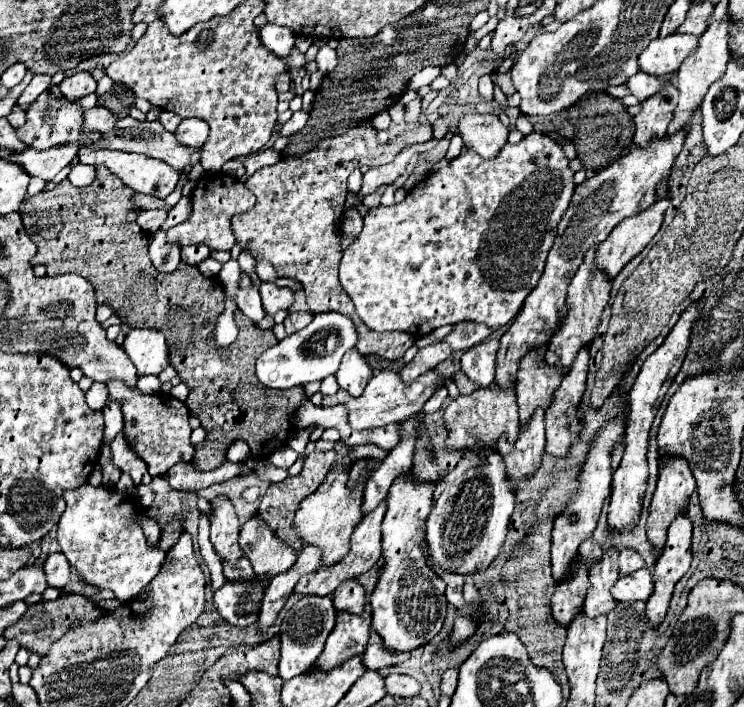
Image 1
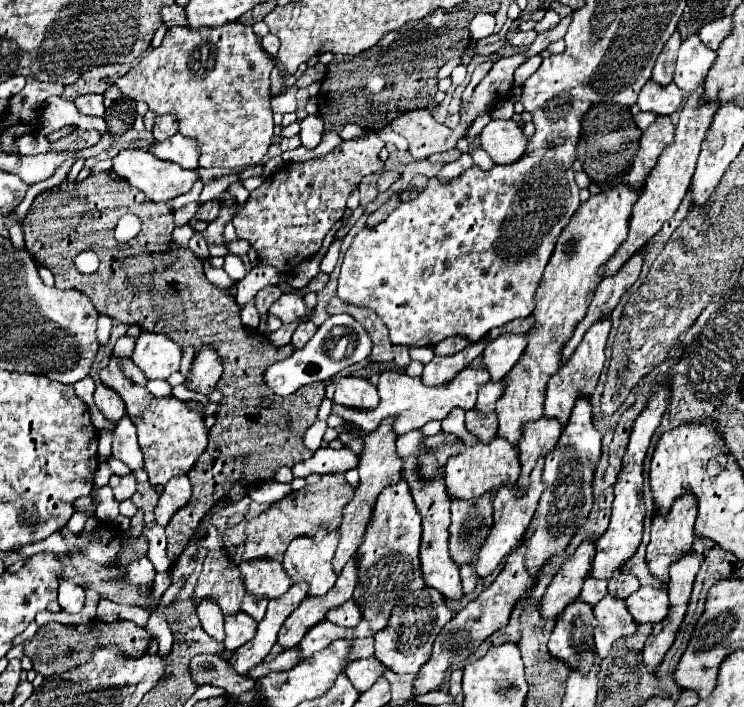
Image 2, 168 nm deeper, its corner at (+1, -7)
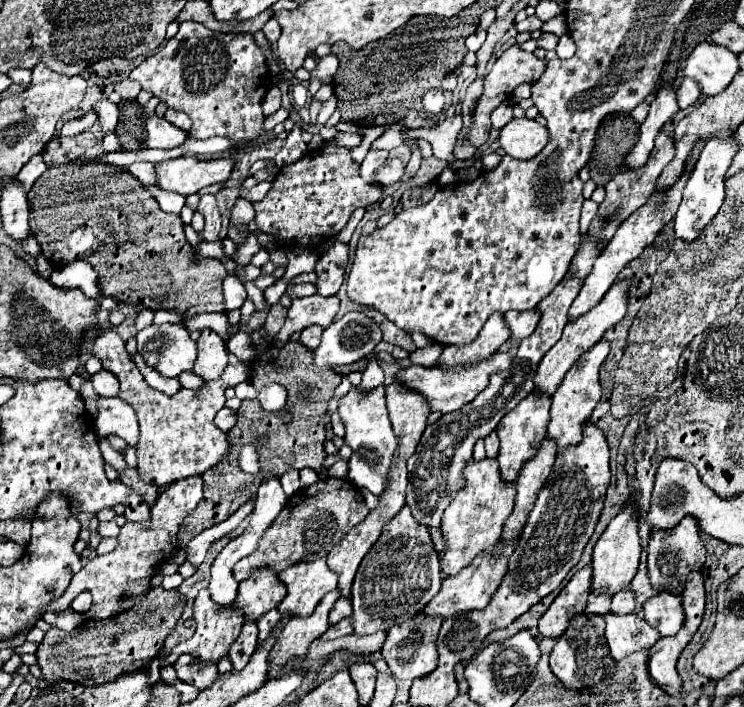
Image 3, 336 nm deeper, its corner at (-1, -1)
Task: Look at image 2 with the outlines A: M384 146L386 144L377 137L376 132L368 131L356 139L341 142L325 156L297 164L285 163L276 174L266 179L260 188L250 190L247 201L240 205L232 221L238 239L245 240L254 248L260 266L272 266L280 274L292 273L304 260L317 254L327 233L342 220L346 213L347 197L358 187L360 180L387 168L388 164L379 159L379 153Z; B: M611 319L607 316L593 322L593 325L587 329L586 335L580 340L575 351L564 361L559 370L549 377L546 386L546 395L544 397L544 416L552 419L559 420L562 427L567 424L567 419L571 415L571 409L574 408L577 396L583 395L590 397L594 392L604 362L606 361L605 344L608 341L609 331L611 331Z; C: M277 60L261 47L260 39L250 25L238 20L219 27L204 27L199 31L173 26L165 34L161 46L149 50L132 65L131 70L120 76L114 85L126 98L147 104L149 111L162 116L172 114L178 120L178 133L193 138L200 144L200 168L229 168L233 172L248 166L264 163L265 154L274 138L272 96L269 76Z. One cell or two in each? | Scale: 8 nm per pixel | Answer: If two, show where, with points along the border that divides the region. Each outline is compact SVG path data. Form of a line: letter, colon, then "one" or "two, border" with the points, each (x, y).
A: one
B: one
C: one

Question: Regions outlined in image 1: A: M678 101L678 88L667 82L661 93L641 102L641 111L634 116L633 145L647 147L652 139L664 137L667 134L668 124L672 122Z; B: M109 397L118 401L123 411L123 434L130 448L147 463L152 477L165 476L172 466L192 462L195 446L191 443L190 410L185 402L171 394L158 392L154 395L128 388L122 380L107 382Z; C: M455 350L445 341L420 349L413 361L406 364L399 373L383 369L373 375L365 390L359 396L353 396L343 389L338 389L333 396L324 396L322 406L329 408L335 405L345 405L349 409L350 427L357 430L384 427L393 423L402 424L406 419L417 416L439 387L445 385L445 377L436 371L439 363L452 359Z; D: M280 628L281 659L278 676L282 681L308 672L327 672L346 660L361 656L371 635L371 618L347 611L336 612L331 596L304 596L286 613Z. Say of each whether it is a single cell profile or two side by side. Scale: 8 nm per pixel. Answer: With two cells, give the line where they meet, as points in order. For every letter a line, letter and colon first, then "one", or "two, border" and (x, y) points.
A: one
B: one
C: two, border (434, 369), (427, 370), (408, 382), (399, 373)
D: two, border (337, 612), (335, 624), (325, 638), (322, 650), (307, 671)

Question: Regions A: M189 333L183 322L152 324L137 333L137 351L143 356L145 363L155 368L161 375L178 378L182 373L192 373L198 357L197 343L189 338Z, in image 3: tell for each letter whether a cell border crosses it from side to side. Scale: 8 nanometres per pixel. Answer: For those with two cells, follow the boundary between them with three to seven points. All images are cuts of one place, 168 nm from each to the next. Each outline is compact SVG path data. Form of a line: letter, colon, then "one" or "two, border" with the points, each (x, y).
A: one

